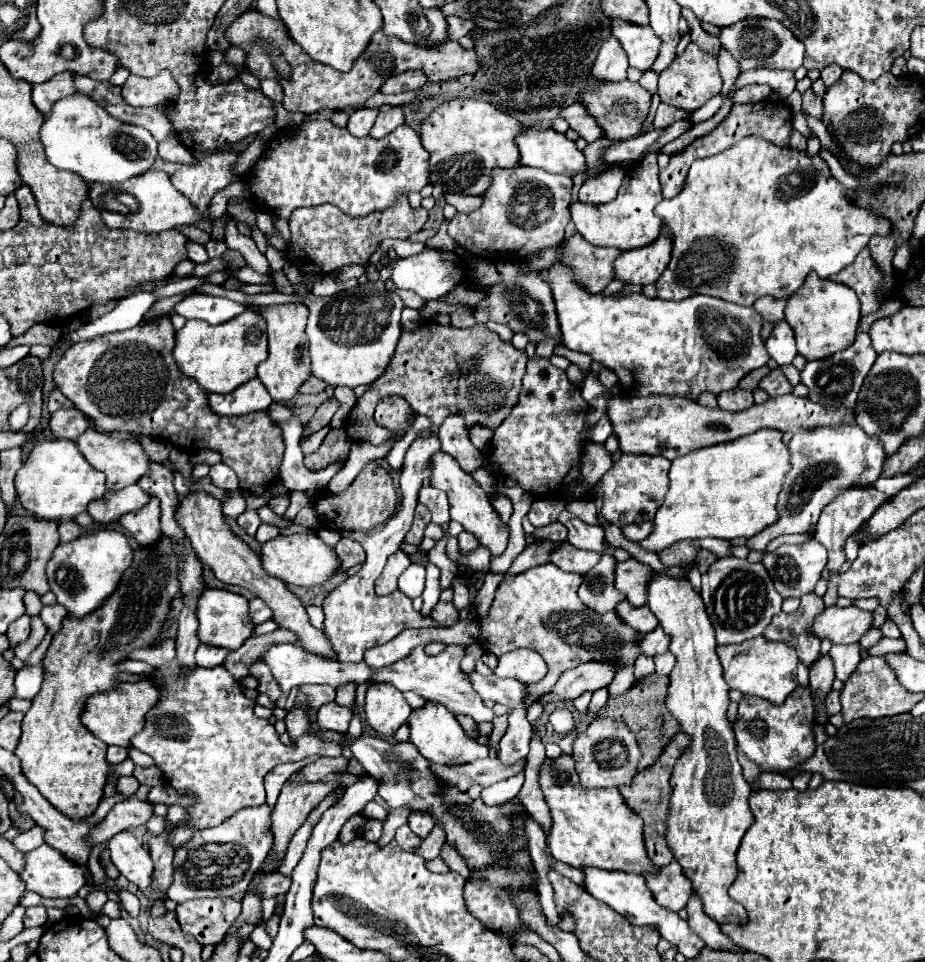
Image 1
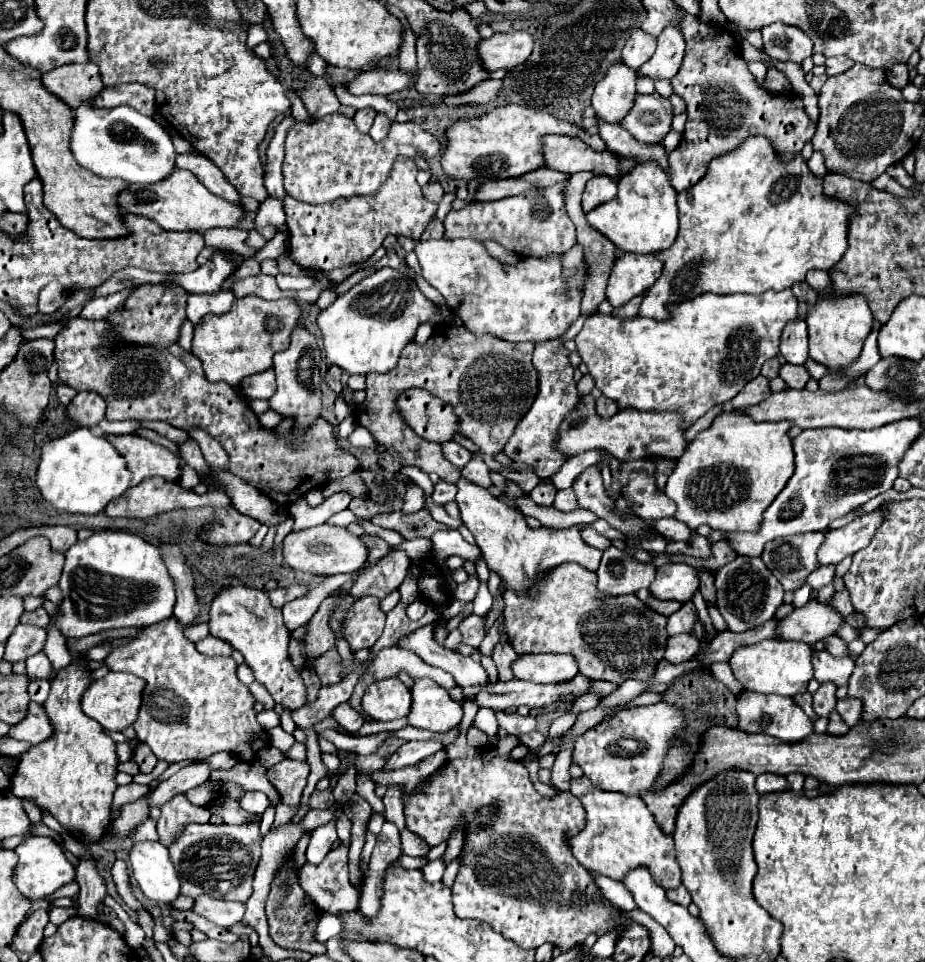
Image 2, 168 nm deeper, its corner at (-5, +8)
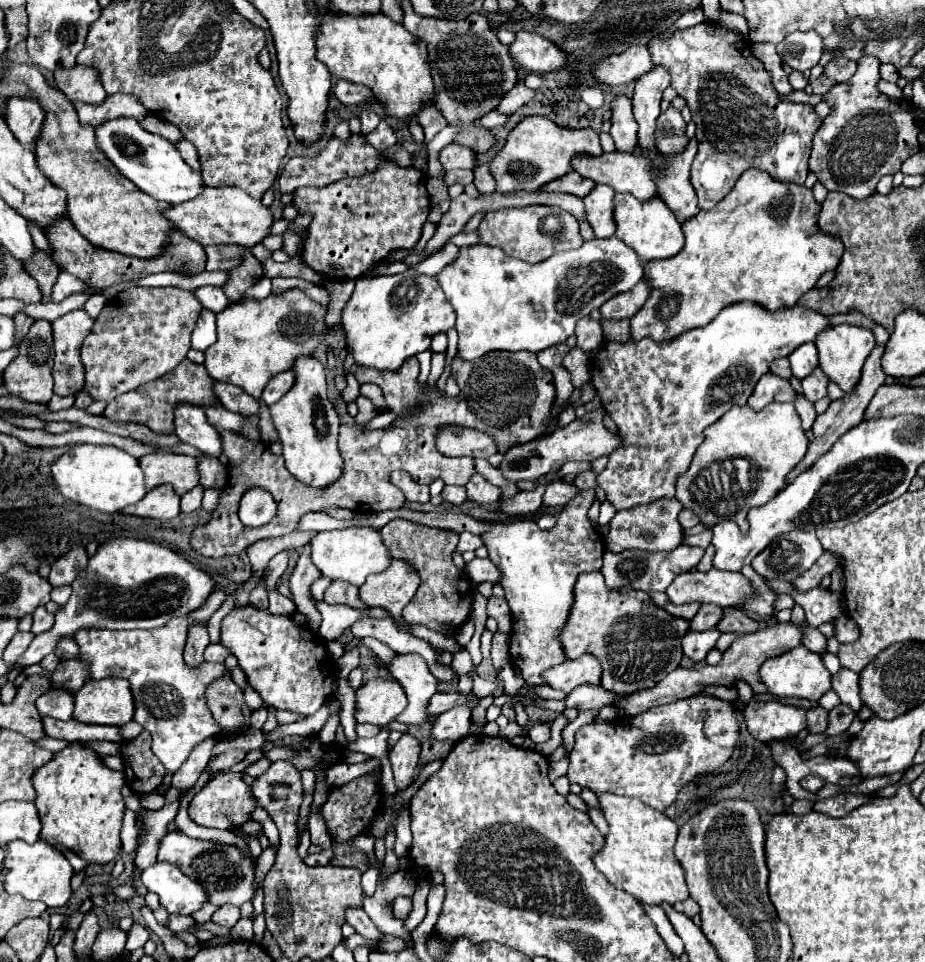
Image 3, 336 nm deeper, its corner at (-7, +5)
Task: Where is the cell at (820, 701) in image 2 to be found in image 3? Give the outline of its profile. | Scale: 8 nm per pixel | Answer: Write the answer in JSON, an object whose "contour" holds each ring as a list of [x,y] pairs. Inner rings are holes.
{"contour":[[[822,707],[810,709],[808,711],[808,723],[806,723],[808,733],[824,733],[826,727],[828,727],[828,711]]]}

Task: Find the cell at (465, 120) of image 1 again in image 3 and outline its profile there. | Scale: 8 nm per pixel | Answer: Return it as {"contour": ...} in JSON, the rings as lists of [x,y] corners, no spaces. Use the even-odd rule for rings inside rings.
{"contour":[[[526,117],[516,129],[508,135],[508,141],[502,151],[492,159],[492,175],[496,179],[498,193],[514,193],[514,191],[540,191],[546,183],[564,177],[572,171],[572,159],[580,155],[598,157],[602,155],[602,147],[598,141],[598,133],[592,129],[562,129],[546,117]]]}

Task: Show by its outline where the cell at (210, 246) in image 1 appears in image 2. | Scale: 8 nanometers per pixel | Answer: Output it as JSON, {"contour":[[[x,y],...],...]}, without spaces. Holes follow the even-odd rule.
{"contour":[[[268,196],[266,202],[260,206],[260,210],[256,212],[254,224],[256,224],[256,230],[262,230],[264,226],[274,226],[276,230],[280,230],[284,226],[284,208],[282,208],[282,202]]]}

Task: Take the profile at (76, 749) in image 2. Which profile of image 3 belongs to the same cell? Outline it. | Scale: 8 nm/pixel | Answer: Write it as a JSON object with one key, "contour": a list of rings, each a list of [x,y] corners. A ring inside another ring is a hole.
{"contour":[[[80,743],[68,745],[64,751],[40,767],[32,777],[36,789],[34,805],[40,811],[42,839],[50,845],[62,845],[66,851],[94,865],[110,863],[120,847],[120,829],[124,817],[124,797],[120,793],[126,783],[124,773],[108,769],[100,757],[84,749]]]}

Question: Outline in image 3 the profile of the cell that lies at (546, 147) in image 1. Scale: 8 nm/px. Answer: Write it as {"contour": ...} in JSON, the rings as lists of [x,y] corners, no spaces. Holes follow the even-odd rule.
{"contour":[[[612,151],[612,153],[604,153],[600,157],[576,157],[576,161],[572,165],[580,175],[584,175],[596,183],[610,185],[616,193],[632,193],[640,201],[648,201],[648,199],[654,199],[660,195],[658,185],[656,185],[658,171],[652,169],[652,165],[644,157]]]}

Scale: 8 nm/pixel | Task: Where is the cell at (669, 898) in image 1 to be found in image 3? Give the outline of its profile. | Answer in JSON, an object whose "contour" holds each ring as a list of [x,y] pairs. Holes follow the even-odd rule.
{"contour":[[[686,899],[686,901],[680,901],[680,903],[676,903],[676,905],[674,905],[674,909],[676,909],[678,913],[684,913],[684,915],[688,915],[690,919],[692,919],[694,915],[698,915],[698,913],[700,913],[700,907],[698,907],[698,903],[696,903],[696,901],[692,901],[692,899]]]}

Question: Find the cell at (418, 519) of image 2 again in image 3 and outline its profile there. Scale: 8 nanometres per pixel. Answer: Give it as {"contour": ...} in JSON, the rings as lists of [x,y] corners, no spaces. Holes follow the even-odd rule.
{"contour":[[[394,519],[386,527],[382,527],[382,535],[394,559],[402,559],[412,565],[422,579],[416,597],[402,611],[404,621],[408,625],[426,625],[428,629],[434,629],[444,635],[446,629],[456,631],[458,627],[462,627],[470,617],[474,595],[470,591],[472,581],[464,575],[464,569],[456,567],[452,560],[452,553],[458,545],[458,533],[416,525],[406,519]]]}

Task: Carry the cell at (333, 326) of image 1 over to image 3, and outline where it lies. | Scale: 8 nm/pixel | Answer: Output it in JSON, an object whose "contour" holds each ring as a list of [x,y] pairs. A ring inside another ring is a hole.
{"contour":[[[408,269],[400,275],[364,275],[356,279],[354,295],[342,313],[342,331],[346,335],[346,345],[348,349],[352,349],[352,355],[358,365],[396,371],[408,357],[430,349],[430,339],[436,333],[446,333],[448,329],[452,329],[454,315],[454,307],[448,303],[440,283],[436,283],[436,277],[420,275],[414,269]]]}

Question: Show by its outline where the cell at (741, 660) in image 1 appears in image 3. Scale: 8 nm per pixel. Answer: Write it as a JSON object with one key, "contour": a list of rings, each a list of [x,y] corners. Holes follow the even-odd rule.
{"contour":[[[804,645],[768,659],[762,667],[760,667],[760,677],[764,681],[764,685],[768,687],[768,691],[772,695],[790,695],[790,697],[802,697],[802,699],[810,699],[810,701],[818,701],[826,691],[832,689],[832,675],[830,671],[824,667],[820,655],[808,651]]]}

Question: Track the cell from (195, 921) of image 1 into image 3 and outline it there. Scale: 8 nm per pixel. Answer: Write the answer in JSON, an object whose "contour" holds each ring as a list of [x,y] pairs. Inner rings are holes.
{"contour":[[[222,905],[222,907],[212,915],[212,923],[224,925],[224,927],[234,927],[238,919],[240,919],[240,909],[238,909],[238,907],[232,907],[232,905]]]}

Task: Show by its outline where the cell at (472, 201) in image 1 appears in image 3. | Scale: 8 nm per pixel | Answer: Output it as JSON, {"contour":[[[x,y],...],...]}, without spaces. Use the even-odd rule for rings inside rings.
{"contour":[[[570,173],[570,175],[564,175],[552,183],[548,183],[544,189],[546,191],[560,191],[560,193],[570,193],[570,195],[578,195],[578,197],[586,197],[592,189],[594,189],[594,181],[592,179],[586,179],[578,173]]]}

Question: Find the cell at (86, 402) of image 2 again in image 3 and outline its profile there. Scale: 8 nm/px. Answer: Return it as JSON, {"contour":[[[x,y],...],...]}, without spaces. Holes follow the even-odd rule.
{"contour":[[[136,287],[108,299],[104,309],[96,317],[90,335],[80,347],[82,363],[86,369],[86,391],[92,395],[92,399],[110,403],[118,395],[128,393],[172,371],[180,361],[186,359],[186,353],[190,351],[190,333],[200,311],[202,305],[194,297],[194,293],[178,287]]]}

